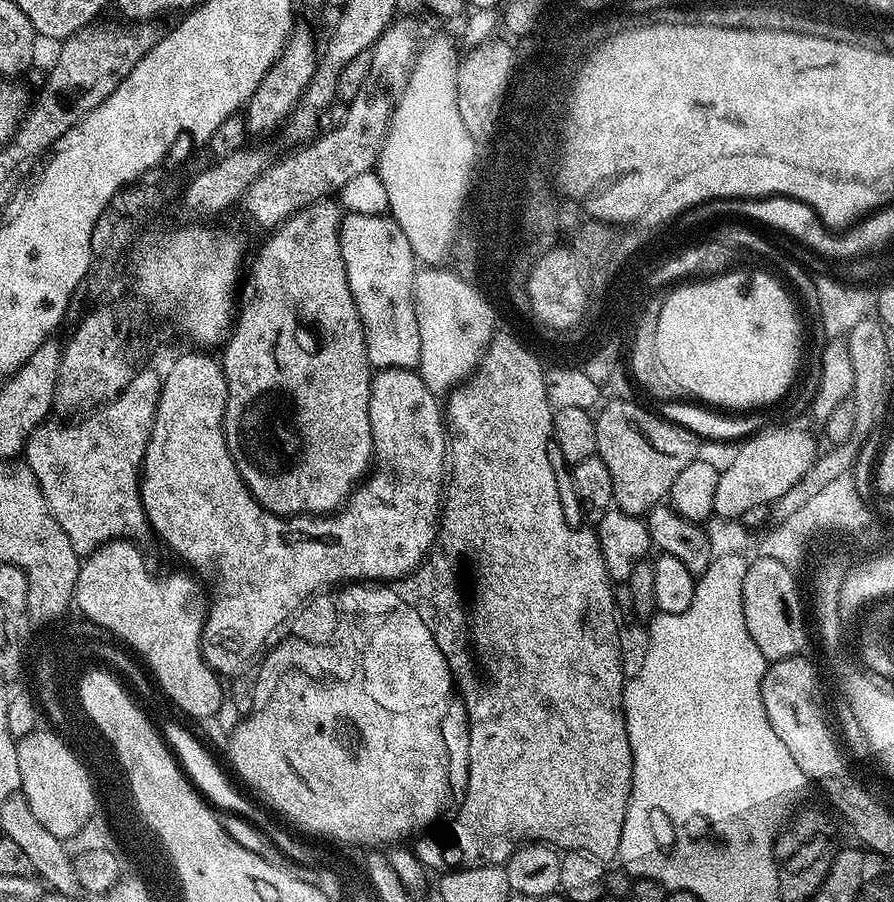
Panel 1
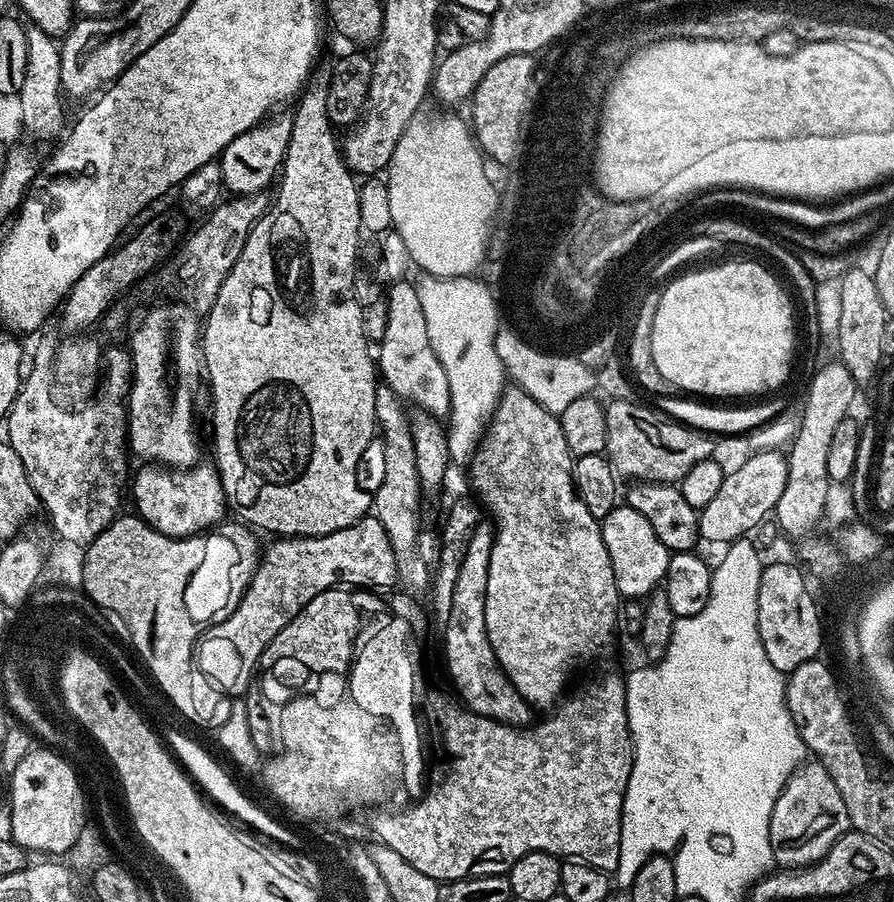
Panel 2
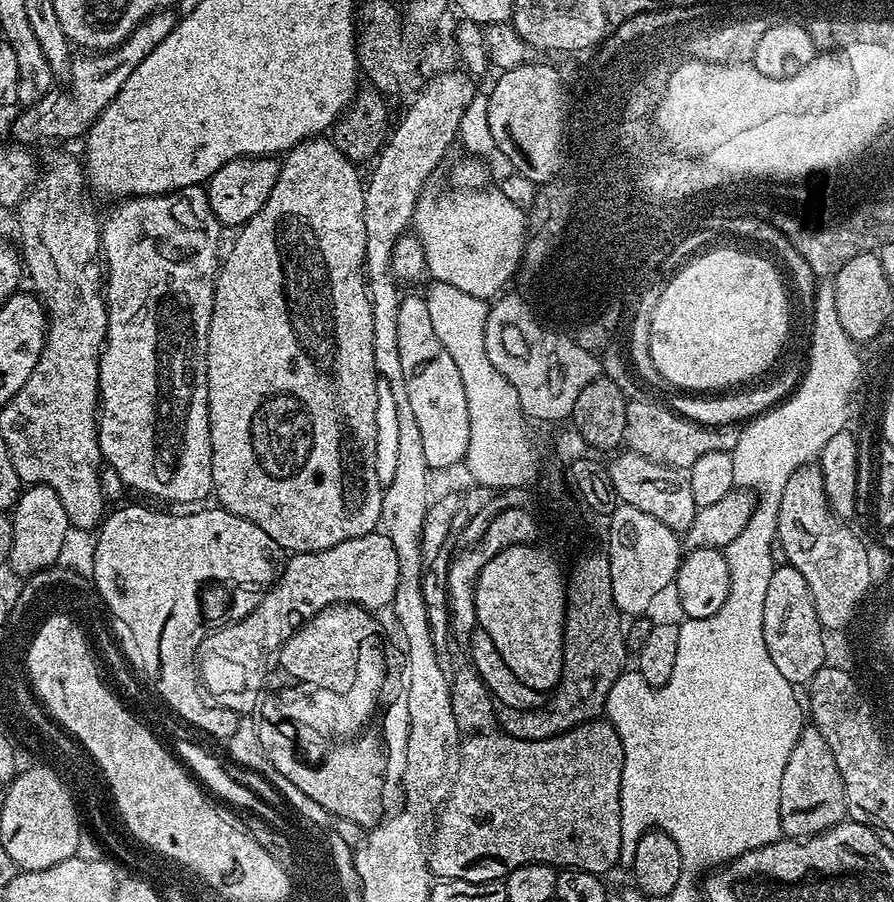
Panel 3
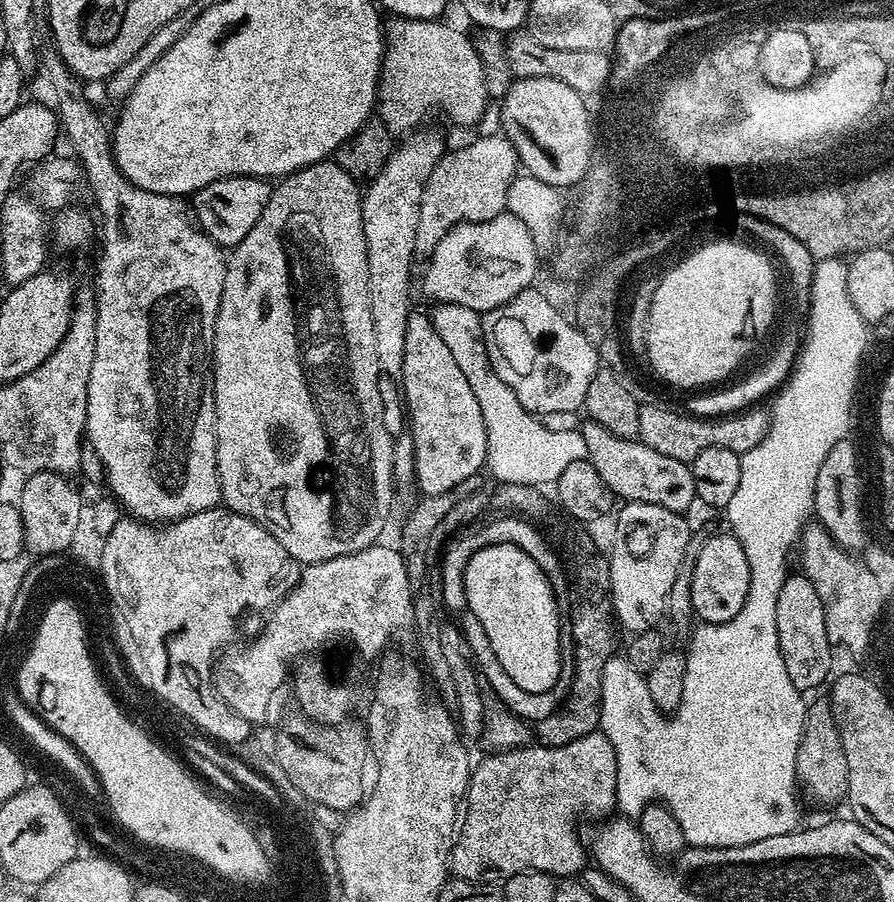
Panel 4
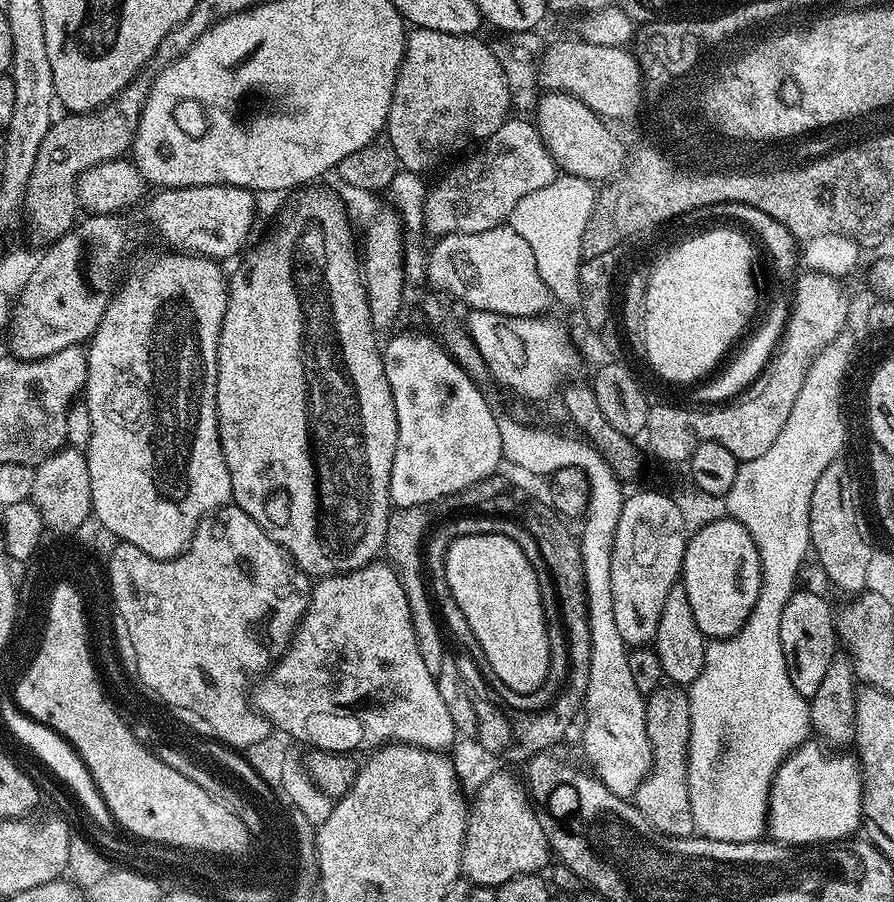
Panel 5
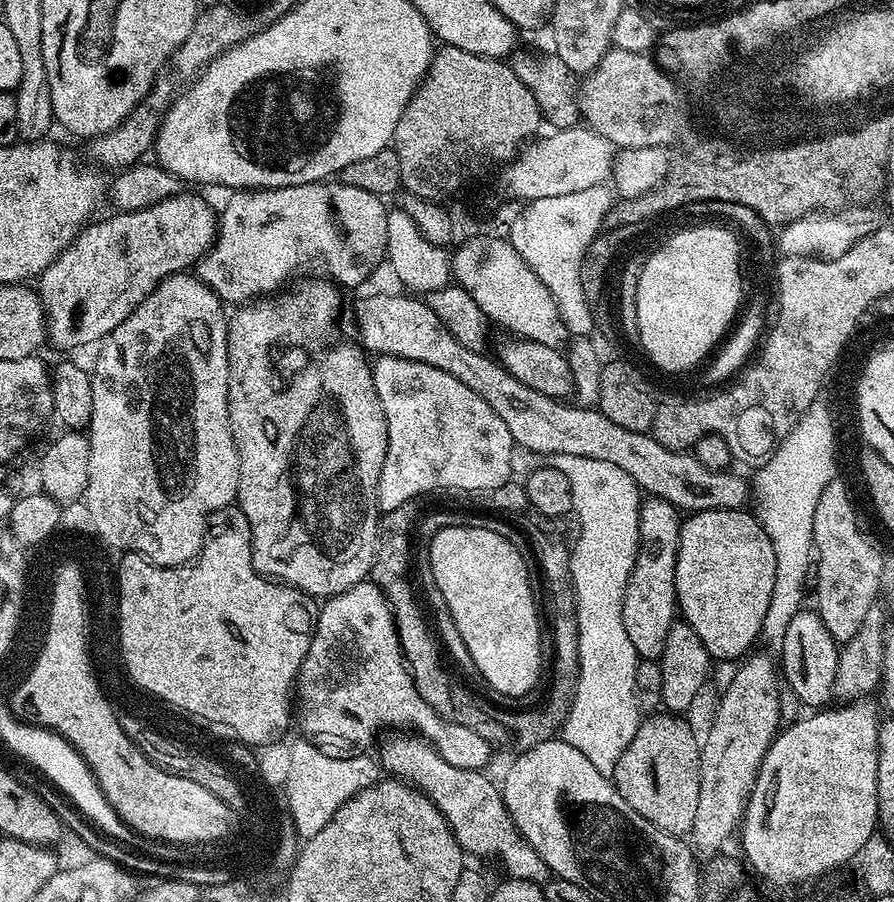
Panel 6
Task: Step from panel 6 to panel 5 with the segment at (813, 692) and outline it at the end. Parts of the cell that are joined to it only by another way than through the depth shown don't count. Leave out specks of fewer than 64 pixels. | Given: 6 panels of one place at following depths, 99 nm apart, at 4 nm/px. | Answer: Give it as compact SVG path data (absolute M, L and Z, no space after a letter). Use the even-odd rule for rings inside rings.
M793 592L786 610L782 610L780 637L782 654L786 654L786 666L790 682L794 682L794 690L805 698L818 694L818 685L822 683L822 678L826 678L826 670L830 670L830 662L838 654L834 608L832 612L831 606L816 592Z

